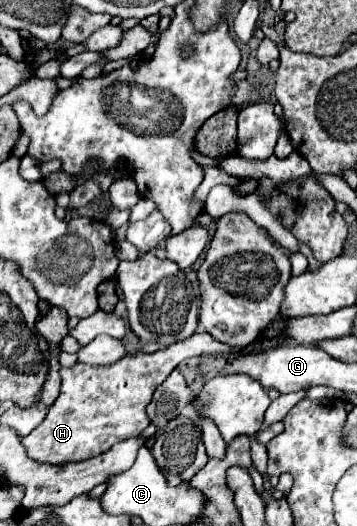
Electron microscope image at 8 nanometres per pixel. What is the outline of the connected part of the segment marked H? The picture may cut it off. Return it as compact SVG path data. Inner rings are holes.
M195 332L185 342L175 342L153 354L127 354L111 366L89 366L79 362L71 368L61 368L63 382L59 398L49 408L45 420L23 438L27 454L37 462L49 464L81 462L103 454L119 440L137 436L149 426L145 408L151 402L155 388L179 362L195 356L219 356L227 352L231 352L231 346L217 342L211 334Z

